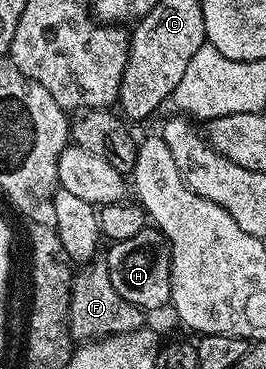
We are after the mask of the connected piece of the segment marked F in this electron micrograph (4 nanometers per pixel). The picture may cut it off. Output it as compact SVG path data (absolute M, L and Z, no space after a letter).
M93 260L81 265L72 280L72 299L68 305L68 332L77 343L83 344L104 338L107 334L134 332L145 325L145 311L122 300L110 284L108 264L104 260Z

